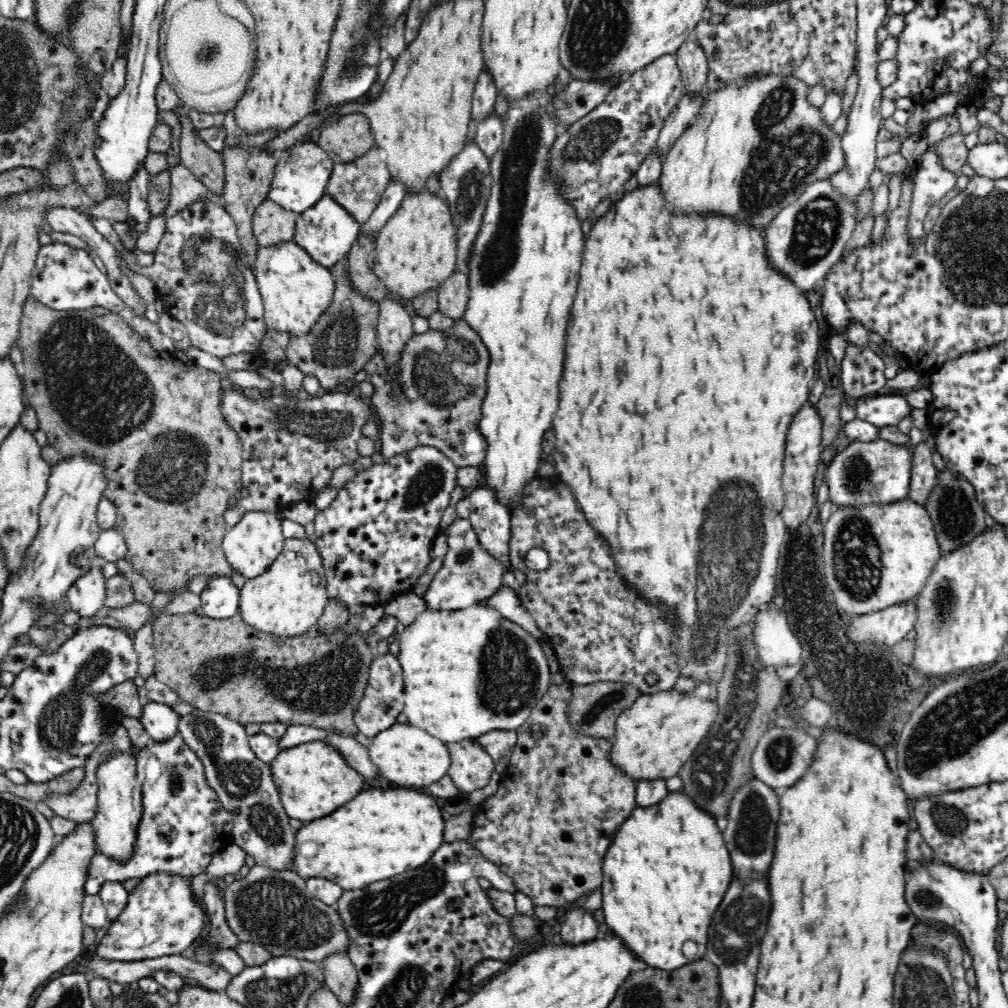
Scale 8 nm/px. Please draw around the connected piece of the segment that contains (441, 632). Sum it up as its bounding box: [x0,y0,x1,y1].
[397,603,551,742]

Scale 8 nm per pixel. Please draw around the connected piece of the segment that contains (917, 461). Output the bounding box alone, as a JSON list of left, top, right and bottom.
[909,444,938,505]

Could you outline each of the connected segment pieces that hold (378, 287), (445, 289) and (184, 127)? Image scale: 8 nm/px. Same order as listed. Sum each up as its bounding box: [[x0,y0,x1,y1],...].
[[347,232,390,303],[436,271,468,320],[168,106,224,194]]

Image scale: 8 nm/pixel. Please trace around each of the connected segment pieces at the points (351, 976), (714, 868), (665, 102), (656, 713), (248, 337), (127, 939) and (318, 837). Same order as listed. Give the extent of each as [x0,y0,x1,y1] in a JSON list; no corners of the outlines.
[[320,952,358,1004],[601,787,733,970],[549,54,685,220],[611,689,718,781],[137,201,268,359],[94,872,206,962],[293,788,446,890]]

